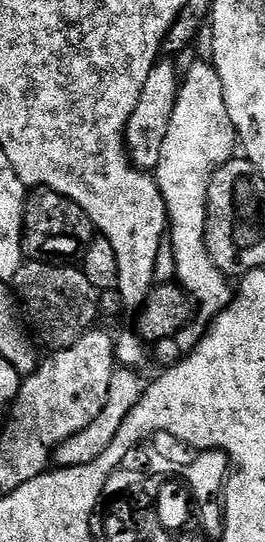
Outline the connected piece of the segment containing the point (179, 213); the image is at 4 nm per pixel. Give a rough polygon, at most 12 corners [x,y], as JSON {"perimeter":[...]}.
{"perimeter":[[220,75],[181,78],[156,170],[192,352],[235,290],[206,246],[210,177],[236,153]]}

